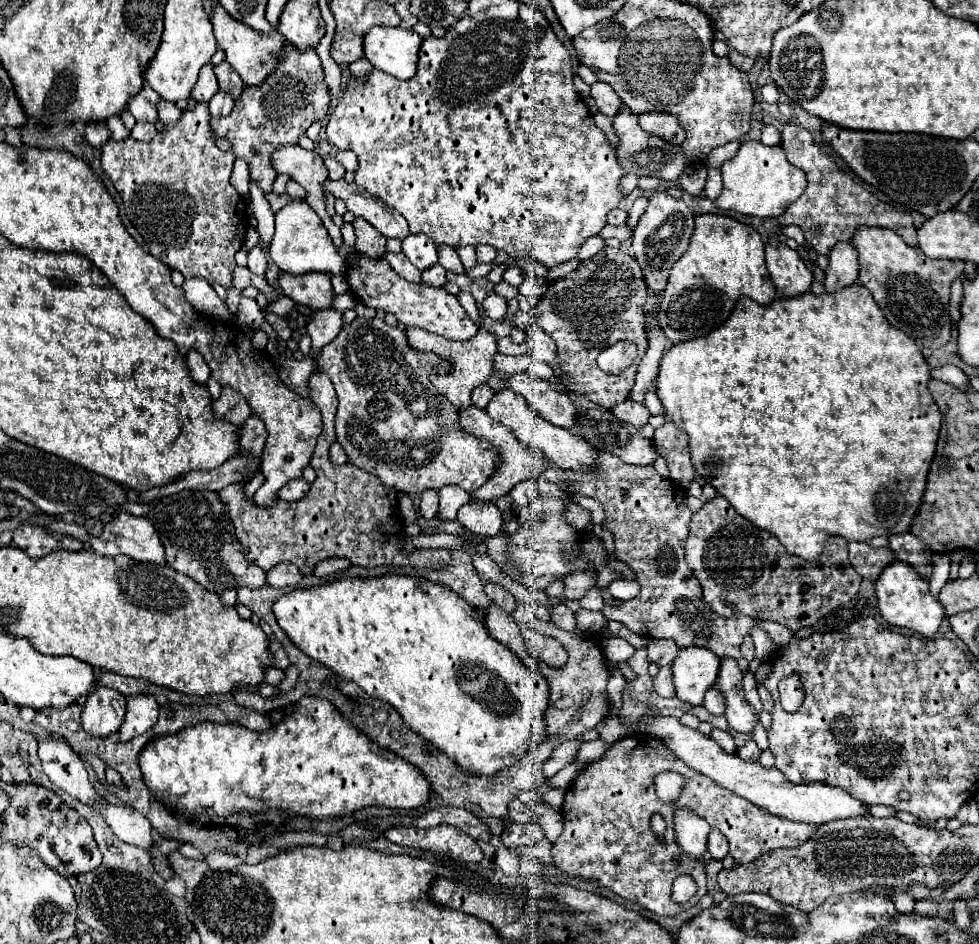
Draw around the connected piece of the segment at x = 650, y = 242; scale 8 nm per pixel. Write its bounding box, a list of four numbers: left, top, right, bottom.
[632,190,694,292]

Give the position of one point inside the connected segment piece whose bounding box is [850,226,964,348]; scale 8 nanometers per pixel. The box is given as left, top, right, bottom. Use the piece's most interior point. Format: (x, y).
(913, 290)

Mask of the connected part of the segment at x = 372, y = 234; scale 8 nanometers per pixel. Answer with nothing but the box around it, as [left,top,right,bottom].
[352,218,386,258]

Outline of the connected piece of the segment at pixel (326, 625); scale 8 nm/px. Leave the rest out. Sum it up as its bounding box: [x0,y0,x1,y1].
[274,576,550,776]

